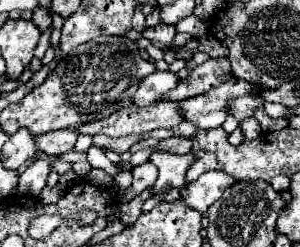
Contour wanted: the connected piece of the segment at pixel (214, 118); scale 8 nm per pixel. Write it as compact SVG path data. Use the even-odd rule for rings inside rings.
M231 78L223 82L221 86L217 86L217 90L209 90L205 94L181 100L179 110L183 118L191 122L193 126L201 130L211 130L211 128L219 128L229 116L225 110L225 104L229 100L245 96L245 94L253 94L253 92L255 92L253 84Z

